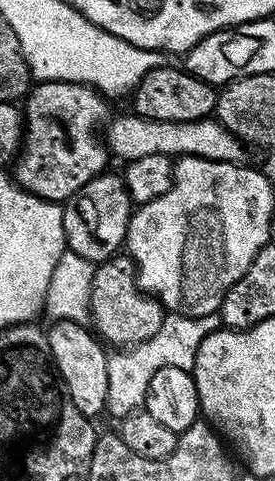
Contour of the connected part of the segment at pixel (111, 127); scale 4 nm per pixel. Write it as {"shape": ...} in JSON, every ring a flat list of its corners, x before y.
{"shape":[[127,112,117,118,111,117,104,126,104,145,111,155,122,158,123,163,132,160,140,160,140,156,164,156,168,155,172,160,179,156,183,158,203,158,204,160,216,160,217,162,237,162,241,163,242,158,248,153,247,147,224,124,219,122,217,117,211,116,192,120,191,122,173,122,172,120,148,120,141,118,139,114]]}

